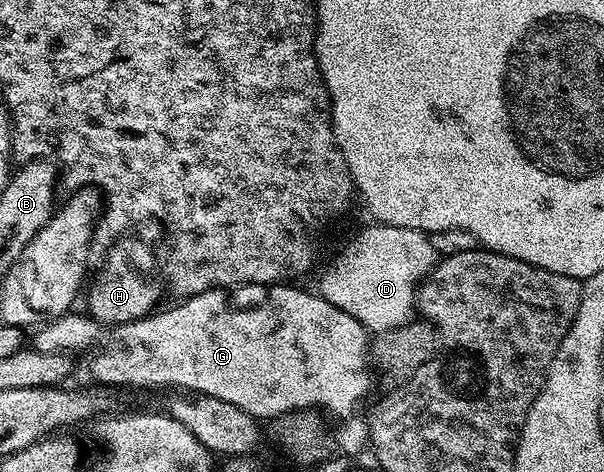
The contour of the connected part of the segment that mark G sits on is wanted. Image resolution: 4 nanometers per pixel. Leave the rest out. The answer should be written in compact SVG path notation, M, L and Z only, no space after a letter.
M277 283L267 290L268 293L264 297L264 301L260 301L257 305L252 305L249 309L235 309L228 302L227 292L224 289L207 289L201 293L196 293L193 297L185 297L179 303L180 305L172 305L169 309L161 308L159 311L153 312L146 317L140 317L136 321L127 321L124 325L114 325L105 327L99 321L95 321L93 317L85 315L83 312L69 311L63 317L54 317L45 320L39 326L40 330L36 333L36 341L34 347L43 353L67 353L69 355L77 355L83 349L96 350L92 353L92 373L97 377L103 386L108 385L181 385L181 390L187 391L192 395L203 395L205 397L213 397L214 399L222 399L226 403L234 403L234 407L238 407L242 411L246 411L251 417L257 419L280 418L286 413L294 412L298 409L320 410L325 409L332 417L337 417L340 422L336 425L336 445L341 454L353 455L352 453L360 453L369 448L368 439L368 423L363 416L352 417L356 413L356 404L367 395L372 389L372 373L368 370L370 365L370 334L367 329L362 327L362 323L358 323L358 319L354 319L354 315L346 315L346 311L342 311L338 307L334 307L334 303L326 303L326 299L322 299L319 292L312 291L307 293L304 289L295 289L292 283Z

